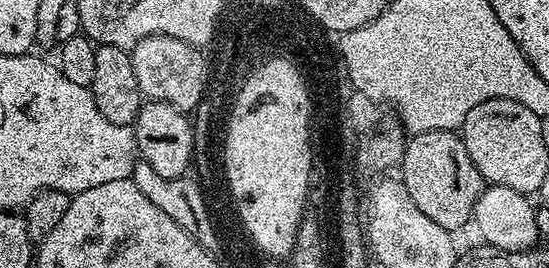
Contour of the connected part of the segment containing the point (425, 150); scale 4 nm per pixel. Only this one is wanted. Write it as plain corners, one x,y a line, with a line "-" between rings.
455,130
410,135
403,147
402,170
401,180
405,188
409,188
413,204
417,204
417,208
421,208
429,220
452,232
458,232
466,222
468,225
472,221
475,205
485,189
485,183
481,172
477,172
477,164
469,160
462,137

